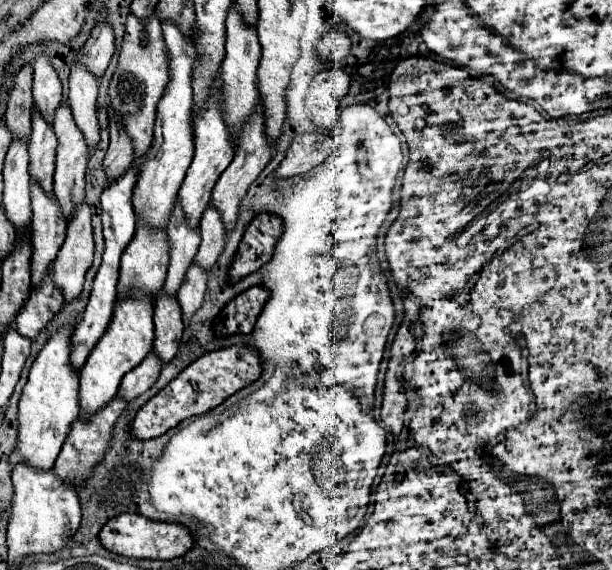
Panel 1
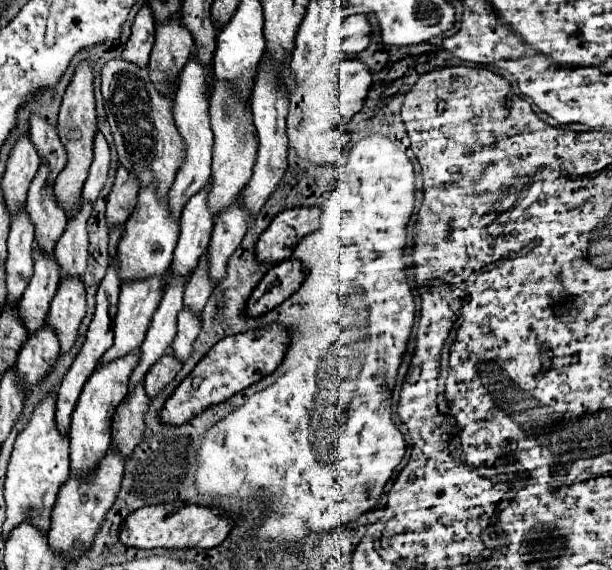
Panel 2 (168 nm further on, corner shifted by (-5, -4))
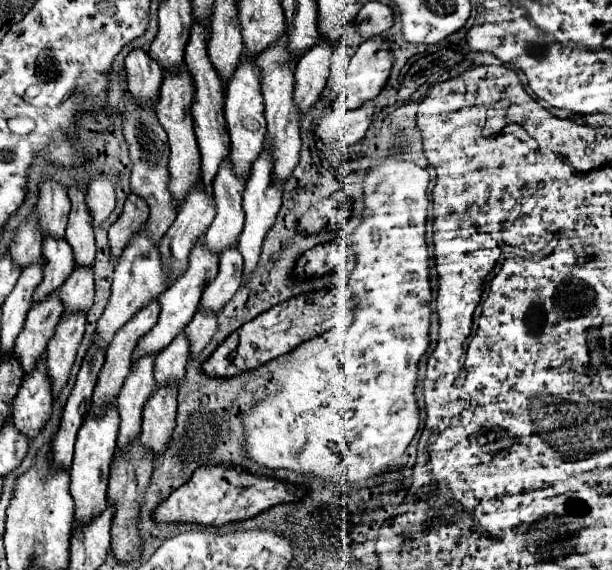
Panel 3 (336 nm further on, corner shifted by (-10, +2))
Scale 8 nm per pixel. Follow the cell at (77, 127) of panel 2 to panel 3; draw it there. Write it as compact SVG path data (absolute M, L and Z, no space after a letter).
M86 185L70 187L68 191L72 201L72 211L66 227L66 241L74 251L76 265L94 265L96 257L96 241L92 231L92 217L88 215L88 207L84 203L86 197Z

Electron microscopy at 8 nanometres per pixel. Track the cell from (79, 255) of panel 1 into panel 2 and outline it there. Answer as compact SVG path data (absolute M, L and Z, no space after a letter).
M61 277L57 295L51 301L47 323L57 331L61 353L75 343L77 329L85 317L85 287L81 277Z

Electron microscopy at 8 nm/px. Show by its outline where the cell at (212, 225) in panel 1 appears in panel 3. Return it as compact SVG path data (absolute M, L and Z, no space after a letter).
M196 311L192 323L186 327L186 337L190 341L190 359L200 355L200 351L208 345L208 341L212 341L216 329L218 329L218 323L214 313Z

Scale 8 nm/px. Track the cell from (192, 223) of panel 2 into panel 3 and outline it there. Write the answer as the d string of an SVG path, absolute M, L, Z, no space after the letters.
M198 243L192 253L190 253L190 267L184 275L180 275L176 279L176 283L172 283L170 287L166 287L166 291L160 295L160 305L162 305L162 313L160 313L160 319L158 323L144 335L140 337L134 353L132 353L132 359L136 357L144 357L144 353L152 353L152 355L158 355L160 349L164 349L166 345L170 345L176 335L180 335L188 321L192 321L194 313L198 311L198 305L200 305L200 297L202 297L202 291L204 287L216 279L216 273L218 273L218 259L212 251L208 251L202 243Z

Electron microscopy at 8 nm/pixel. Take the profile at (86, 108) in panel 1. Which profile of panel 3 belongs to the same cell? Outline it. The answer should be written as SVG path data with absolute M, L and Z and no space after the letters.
M100 177L88 185L86 205L94 225L102 225L114 211L114 185L108 177Z

